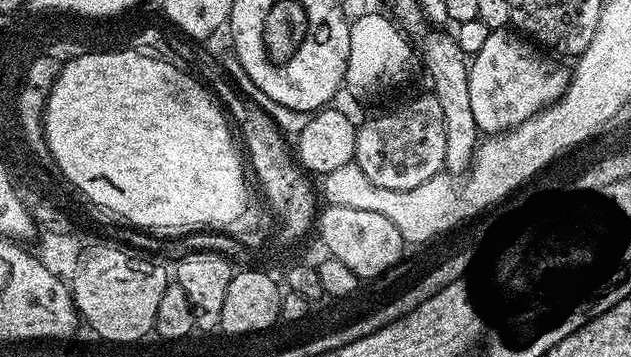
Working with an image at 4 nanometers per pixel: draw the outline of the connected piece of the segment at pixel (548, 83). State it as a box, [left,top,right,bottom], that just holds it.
[468,29,570,135]

